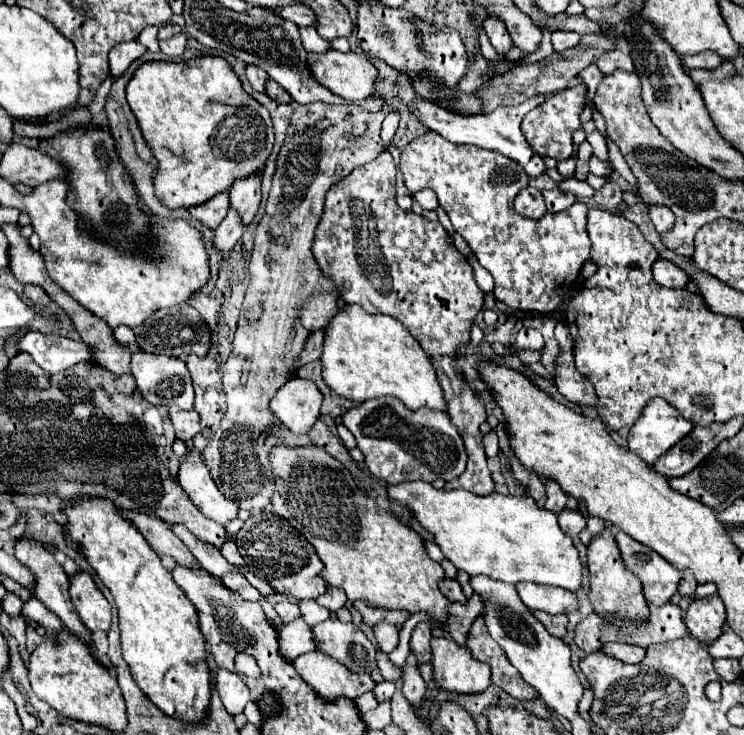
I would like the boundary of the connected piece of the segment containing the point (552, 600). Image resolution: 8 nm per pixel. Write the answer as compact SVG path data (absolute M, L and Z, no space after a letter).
M517 584L521 600L531 610L543 610L549 614L569 614L579 608L577 594L565 588L549 588L543 584Z

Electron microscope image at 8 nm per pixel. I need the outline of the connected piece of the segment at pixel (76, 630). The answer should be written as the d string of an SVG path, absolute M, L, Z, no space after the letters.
M17 538L17 540L15 540L15 556L17 556L17 560L21 560L25 566L29 566L29 570L33 570L35 576L37 576L37 588L33 588L33 596L37 596L49 610L53 610L53 612L61 618L61 622L67 626L69 632L73 632L75 636L81 636L81 640L85 640L87 644L91 644L93 654L97 656L97 660L101 660L101 664L105 664L109 670L113 670L113 664L109 662L109 658L97 654L97 648L95 648L95 644L91 642L89 630L81 624L81 618L77 616L75 608L73 608L73 602L71 602L71 598L69 598L69 578L67 578L65 570L55 562L53 552L47 550L45 544L41 544L41 542L37 542L37 540Z

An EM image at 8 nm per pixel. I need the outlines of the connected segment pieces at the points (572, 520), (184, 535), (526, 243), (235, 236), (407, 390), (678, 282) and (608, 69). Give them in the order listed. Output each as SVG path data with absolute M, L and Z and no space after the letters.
M565 508L565 510L559 512L559 526L571 538L575 538L585 528L585 524L587 524L587 520L585 520L585 516L579 510Z
M173 524L171 526L171 530L175 532L175 536L179 536L185 544L187 544L187 548L191 550L191 554L199 560L199 564L203 566L203 568L207 568L211 574L215 574L215 576L223 576L225 572L238 572L243 575L241 569L233 568L233 566L229 566L229 562L221 556L221 552L219 552L219 548L215 548L215 546L211 546L211 544L203 544L199 538L195 540L193 538L193 534L189 532L189 530L185 530L185 526L181 524Z
M427 132L425 136L409 142L403 148L399 168L403 172L403 182L411 194L423 188L435 190L439 206L451 218L451 224L457 230L457 234L461 234L467 240L481 266L485 266L491 272L495 280L493 294L499 302L521 312L551 314L577 282L577 276L583 264L589 260L591 252L591 240L587 234L587 204L577 202L563 212L557 214L547 212L539 220L515 216L513 212L515 194L519 194L519 190L529 184L529 178L521 168L521 164L509 160L499 152L487 152L473 144L453 144L437 136L437 132Z
M229 208L229 214L225 216L225 220L219 224L219 228L215 230L215 246L219 250L231 250L233 244L243 236L245 232L245 224L241 220L241 214L235 208Z
M345 306L325 326L325 348L321 354L323 380L331 390L347 400L365 402L393 396L407 408L447 410L447 402L429 354L409 334L409 330L387 314L369 314L361 306Z
M657 260L657 264L653 266L653 278L659 286L665 288L685 288L689 282L689 274L667 260Z
M621 49L611 50L611 52L601 54L595 64L599 66L599 70L601 70L603 74L611 74L611 72L615 72L617 68L628 72L635 70L630 53Z

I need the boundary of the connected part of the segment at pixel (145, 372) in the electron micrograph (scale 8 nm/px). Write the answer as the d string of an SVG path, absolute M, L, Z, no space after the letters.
M135 352L131 356L131 374L137 382L139 392L143 394L143 398L153 404L153 406L177 406L177 408L185 408L191 410L193 408L193 384L191 384L191 376L189 370L185 366L185 362L181 358L171 358L171 356L153 356L153 354L145 354L145 352Z

